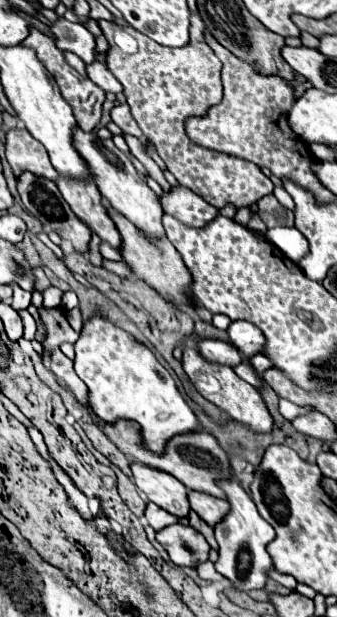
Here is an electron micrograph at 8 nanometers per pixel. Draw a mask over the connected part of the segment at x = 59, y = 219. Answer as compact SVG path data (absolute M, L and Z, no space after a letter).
M23 171L19 177L17 177L17 191L21 195L21 203L25 205L25 209L37 217L43 227L49 227L53 229L61 239L69 241L73 245L73 249L81 255L89 255L89 241L91 241L91 231L87 229L87 225L77 219L73 215L73 211L69 209L67 201L61 197L61 191L57 189L57 183L55 181L49 181L45 177L37 177L33 175L31 171Z

